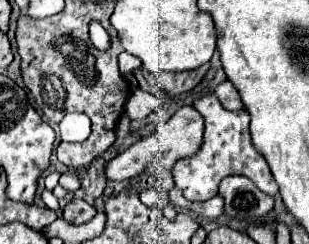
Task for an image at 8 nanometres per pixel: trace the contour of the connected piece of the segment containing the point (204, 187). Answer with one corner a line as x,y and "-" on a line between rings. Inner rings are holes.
212,93
196,99
192,105
204,117
204,139
200,151
176,161
176,165
172,167
176,187
184,193
184,197
196,203
208,201
218,193
220,181
228,175
246,175
256,183
256,187
260,187
260,191
264,191
266,195
276,195
278,185
270,173
270,167
252,145
250,131
248,131
250,125
248,111
246,109
226,111

